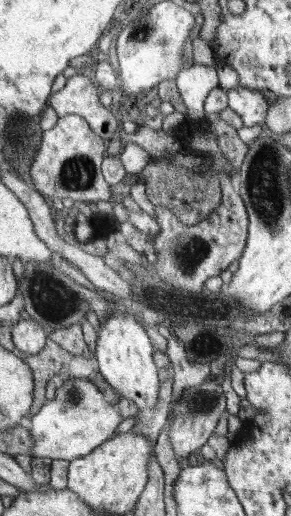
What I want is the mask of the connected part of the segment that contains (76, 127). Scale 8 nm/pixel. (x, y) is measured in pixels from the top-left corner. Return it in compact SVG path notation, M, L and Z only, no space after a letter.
M65 115L57 124L44 131L37 154L31 161L28 181L45 199L73 199L73 201L109 201L112 198L111 185L101 175L101 161L105 153L105 141L89 127L83 117Z

